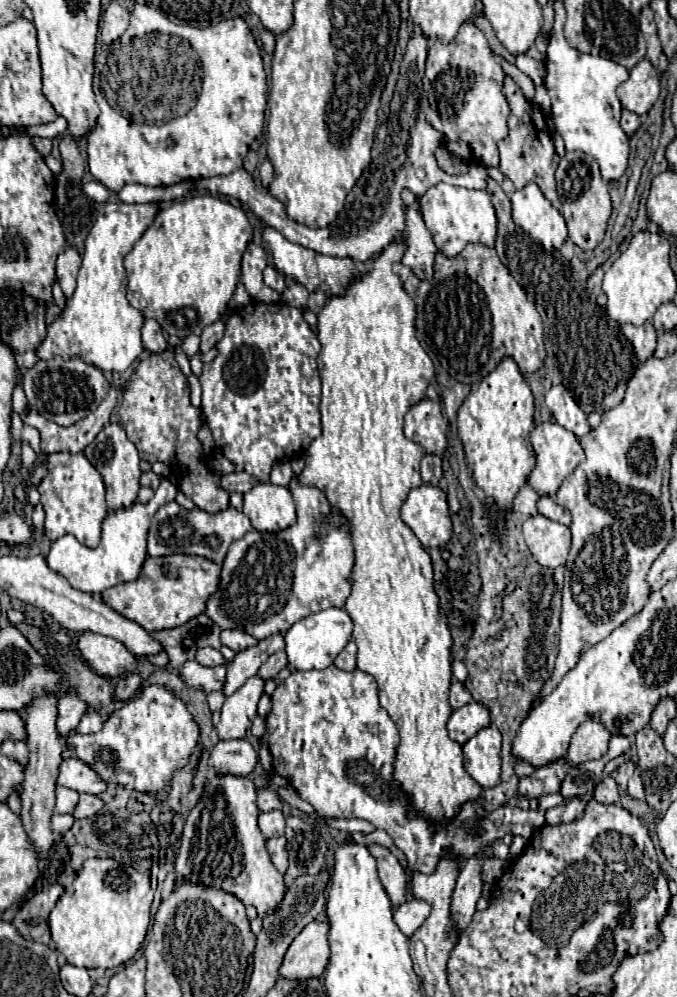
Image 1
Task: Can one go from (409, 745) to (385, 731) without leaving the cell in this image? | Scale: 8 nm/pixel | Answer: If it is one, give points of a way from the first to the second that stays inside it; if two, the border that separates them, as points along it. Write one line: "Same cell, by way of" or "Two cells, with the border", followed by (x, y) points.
Two cells, with the border (380, 705), (388, 712), (388, 715), (390, 715), (392, 721), (394, 721), (399, 731), (400, 744), (397, 748), (396, 760), (394, 761), (394, 768)

